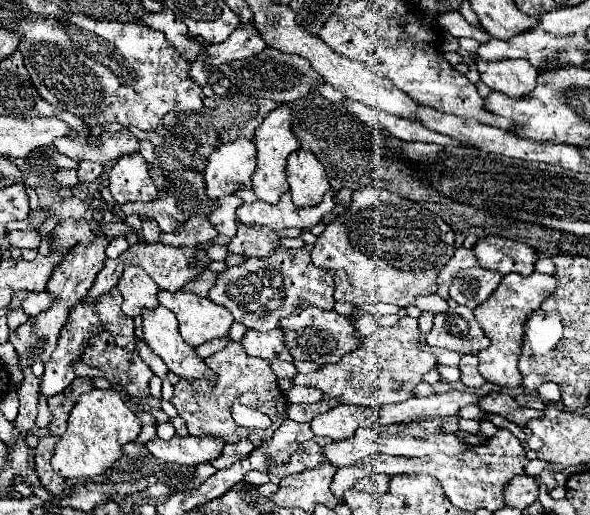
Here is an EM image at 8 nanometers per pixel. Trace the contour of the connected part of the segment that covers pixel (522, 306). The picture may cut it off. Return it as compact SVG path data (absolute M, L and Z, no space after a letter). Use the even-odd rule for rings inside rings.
M534 272L530 276L520 276L520 274L508 274L502 278L500 286L496 292L476 306L474 316L486 336L490 338L490 346L486 350L480 350L478 358L478 370L480 374L494 384L500 384L504 388L516 388L520 384L520 370L518 370L518 358L520 358L520 348L522 348L522 338L524 338L524 322L528 316L556 290L556 278L548 274Z

